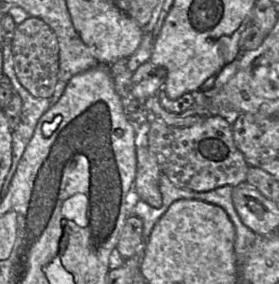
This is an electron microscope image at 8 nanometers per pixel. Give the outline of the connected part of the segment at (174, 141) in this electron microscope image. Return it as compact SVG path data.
M211 115L190 127L169 126L160 118L151 118L147 142L161 173L177 187L204 192L246 182L249 165L235 145L231 125L220 115Z

